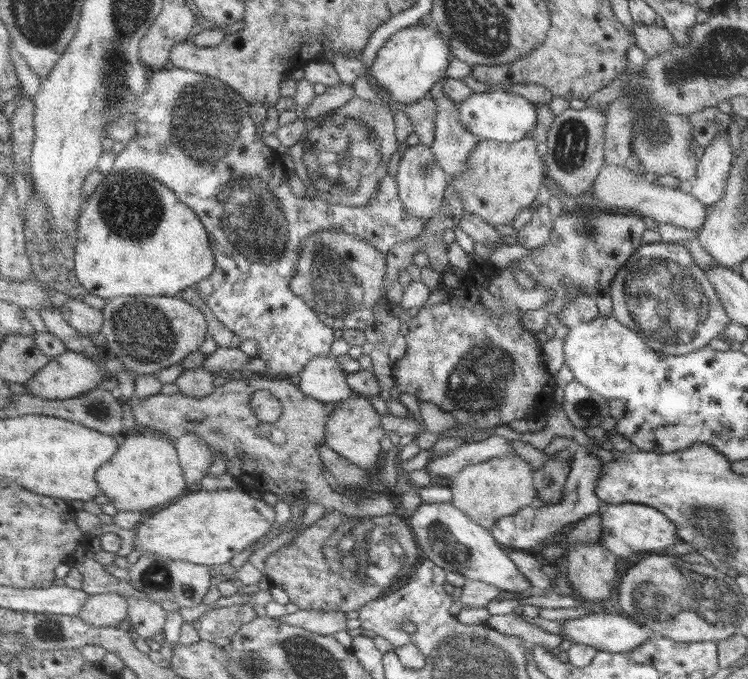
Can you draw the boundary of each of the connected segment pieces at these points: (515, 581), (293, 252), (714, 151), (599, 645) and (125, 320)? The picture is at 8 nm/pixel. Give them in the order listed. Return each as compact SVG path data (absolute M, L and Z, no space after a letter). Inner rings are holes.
M422 503L411 519L424 556L447 572L459 572L468 580L481 580L501 591L520 593L531 585L506 555L506 548L500 546L488 530L470 519L464 514L464 509L454 503Z
M177 66L174 67L173 70L153 70L152 80L150 80L150 90L145 92L144 96L140 96L132 112L135 114L138 130L137 135L133 140L129 140L126 148L118 154L115 170L140 169L155 176L171 189L174 189L179 199L187 205L190 205L196 211L200 220L206 225L208 232L211 233L211 241L213 242L215 257L217 258L215 274L195 286L201 298L207 303L207 306L213 310L218 320L232 330L232 332L240 336L241 341L254 339L258 341L262 351L261 356L268 364L267 373L273 373L274 376L277 377L284 377L284 374L290 377L293 374L299 375L313 358L319 357L320 355L332 355L332 346L334 346L334 340L336 340L336 336L334 336L335 328L328 326L319 317L319 312L316 312L316 309L312 308L311 305L307 303L307 300L298 296L291 285L291 280L295 278L299 269L300 257L304 245L310 236L315 235L316 232L320 232L321 230L344 231L352 233L362 240L369 240L382 252L390 252L397 244L410 242L422 236L424 231L426 231L426 222L424 222L422 218L412 216L412 211L407 207L407 204L401 196L399 180L392 175L386 175L380 180L381 184L378 192L371 198L371 201L367 205L351 206L348 204L342 208L333 206L330 202L326 202L318 195L304 198L298 196L291 187L290 170L288 170L285 164L284 157L275 149L270 148L266 142L262 141L261 135L258 134L256 122L254 122L254 118L250 115L250 103L252 102L236 91L232 86L215 77L182 69Z
M721 131L705 147L697 164L696 176L690 181L691 192L703 205L713 205L721 199L732 166L732 145L729 133Z
M598 611L566 619L559 635L563 640L587 644L598 651L627 654L640 646L652 632L629 617Z
M121 296L112 299L112 302L103 311L106 315L103 330L107 338L105 350L110 355L116 355L126 364L128 369L140 375L154 375L164 368L170 368L179 362L182 363L187 356L198 352L202 348L202 344L206 342L206 336L209 336L208 319L204 315L204 311L198 306L186 302L181 296Z

